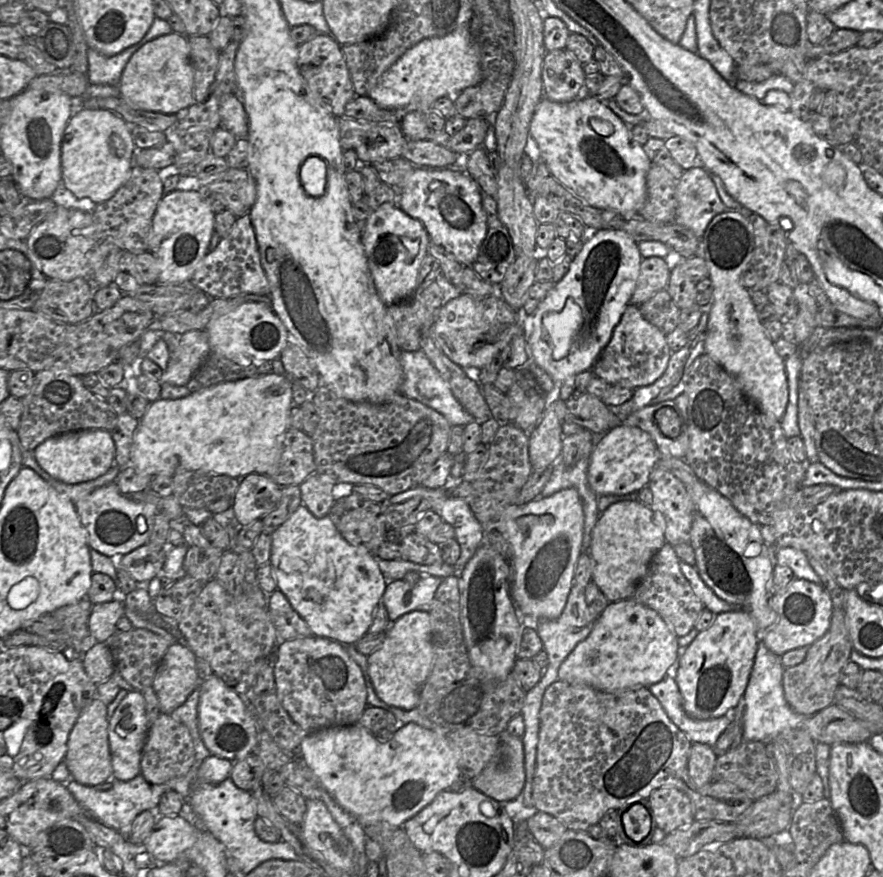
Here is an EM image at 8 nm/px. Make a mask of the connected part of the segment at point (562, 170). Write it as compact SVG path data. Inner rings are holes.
M593 96L560 103L543 97L529 128L550 176L588 205L635 216L647 197L646 175L652 159L636 142L630 126Z

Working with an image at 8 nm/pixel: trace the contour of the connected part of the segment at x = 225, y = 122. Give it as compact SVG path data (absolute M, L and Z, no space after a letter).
M226 94L221 98L219 107L221 126L237 138L247 138L249 134L249 116L244 103L236 94Z

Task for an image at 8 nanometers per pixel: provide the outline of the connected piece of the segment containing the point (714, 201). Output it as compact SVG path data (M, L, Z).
M693 166L684 171L676 185L677 208L673 222L689 228L698 238L703 237L711 220L726 210L711 175L704 167Z

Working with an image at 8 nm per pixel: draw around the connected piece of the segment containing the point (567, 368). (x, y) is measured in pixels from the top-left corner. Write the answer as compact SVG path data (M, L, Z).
M601 228L591 231L586 237L581 251L572 259L567 273L555 283L531 316L532 334L529 346L532 358L555 382L553 390L545 395L558 397L559 387L567 379L582 371L592 370L630 302L642 259L638 243L620 229Z

